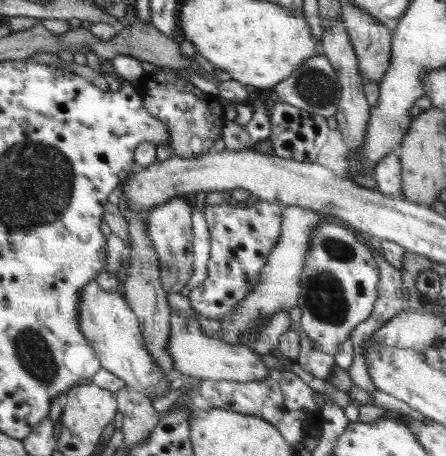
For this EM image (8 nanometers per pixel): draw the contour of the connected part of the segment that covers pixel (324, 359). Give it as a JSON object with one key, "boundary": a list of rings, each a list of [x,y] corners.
{"boundary":[[[302,330],[300,335],[300,351],[295,359],[296,363],[311,373],[315,378],[327,380],[329,372],[333,370],[333,358],[329,353],[324,353]]]}

